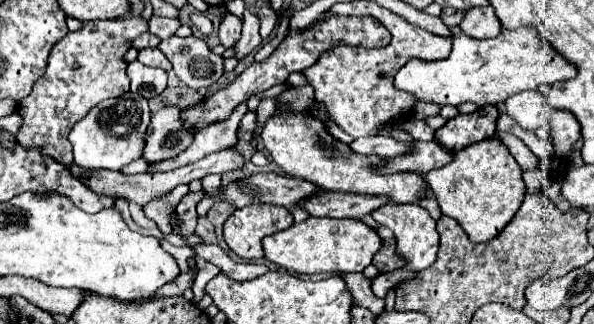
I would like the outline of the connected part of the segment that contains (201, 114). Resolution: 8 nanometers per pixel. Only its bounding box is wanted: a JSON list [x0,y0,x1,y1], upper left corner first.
[181,17,389,131]

